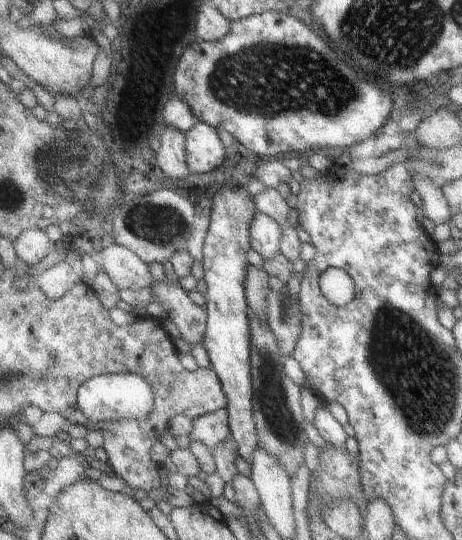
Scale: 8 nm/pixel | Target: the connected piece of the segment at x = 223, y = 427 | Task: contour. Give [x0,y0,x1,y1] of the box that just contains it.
[189,408,232,448]

